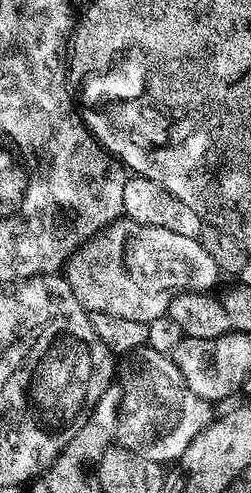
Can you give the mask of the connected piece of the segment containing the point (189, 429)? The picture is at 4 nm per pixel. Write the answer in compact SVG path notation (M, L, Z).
M146 346L122 355L115 368L115 380L121 389L115 444L139 454L139 458L154 460L162 466L180 460L187 446L191 446L193 439L214 419L210 401L189 388L166 353Z

